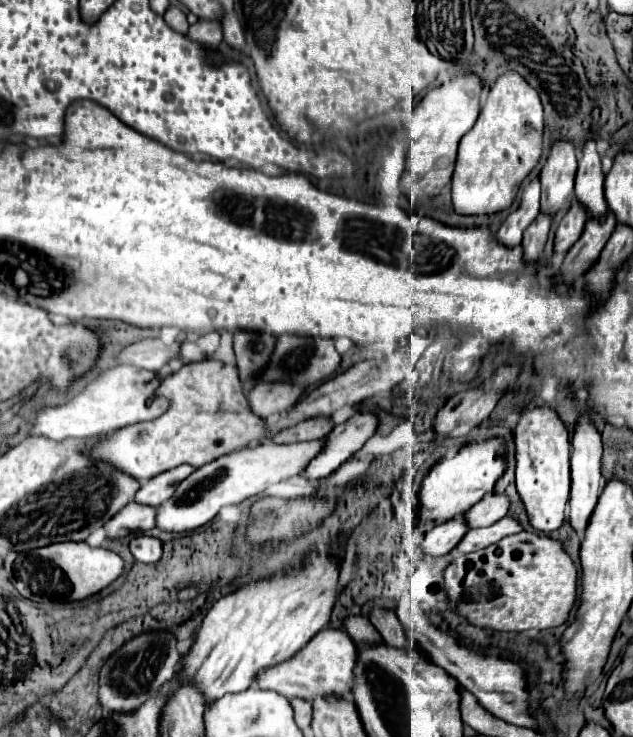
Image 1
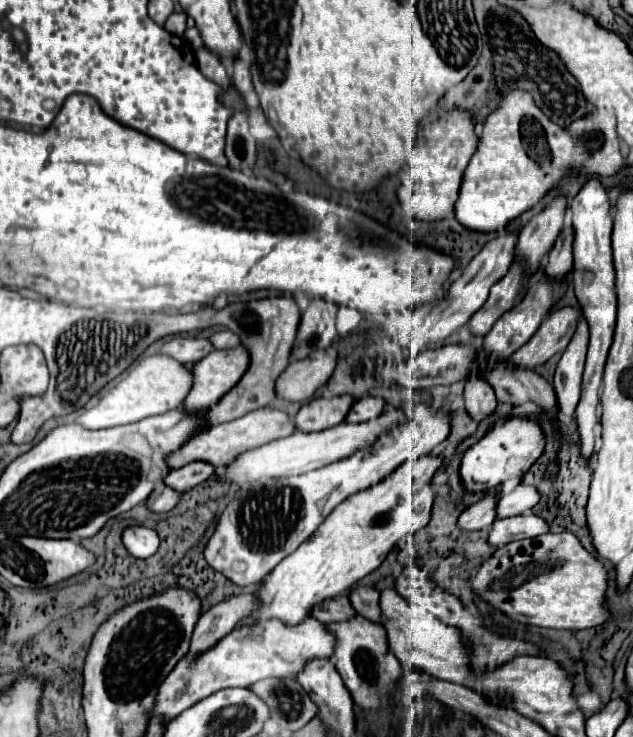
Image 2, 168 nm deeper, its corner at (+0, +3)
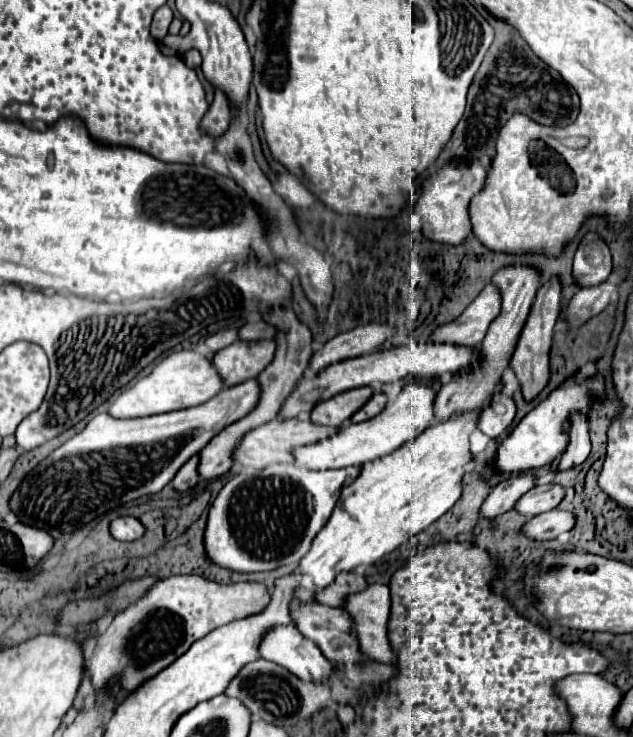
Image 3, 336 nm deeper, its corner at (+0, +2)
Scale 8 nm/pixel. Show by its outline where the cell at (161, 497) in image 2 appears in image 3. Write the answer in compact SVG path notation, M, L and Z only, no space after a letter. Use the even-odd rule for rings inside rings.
M193 455L193 459L189 459L185 463L185 467L181 467L181 471L177 471L177 475L173 479L173 485L177 491L191 489L197 483L197 479L199 479L197 467L199 467L199 455Z

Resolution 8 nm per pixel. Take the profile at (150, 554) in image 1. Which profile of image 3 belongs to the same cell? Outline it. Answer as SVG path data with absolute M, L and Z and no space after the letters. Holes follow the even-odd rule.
M117 517L109 523L109 531L117 541L135 541L143 537L145 529L135 517Z

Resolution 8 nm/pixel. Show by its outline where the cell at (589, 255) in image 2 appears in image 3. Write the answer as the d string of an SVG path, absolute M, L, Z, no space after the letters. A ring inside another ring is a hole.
M585 235L575 255L573 273L583 287L599 285L611 275L611 253L599 235Z

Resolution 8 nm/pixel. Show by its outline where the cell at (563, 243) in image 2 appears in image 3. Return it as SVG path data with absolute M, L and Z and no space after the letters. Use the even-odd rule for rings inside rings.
M549 279L539 291L535 305L531 309L531 315L521 331L519 343L515 347L511 367L521 383L521 391L525 401L533 401L549 383L549 351L551 351L551 341L553 341L553 325L559 315L559 301L561 301L561 285L559 279Z

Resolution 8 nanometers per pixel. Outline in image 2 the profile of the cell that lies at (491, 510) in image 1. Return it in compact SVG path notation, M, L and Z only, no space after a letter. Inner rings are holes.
M517 486L513 492L497 496L497 518L511 518L529 512L539 502L539 492L533 486Z

